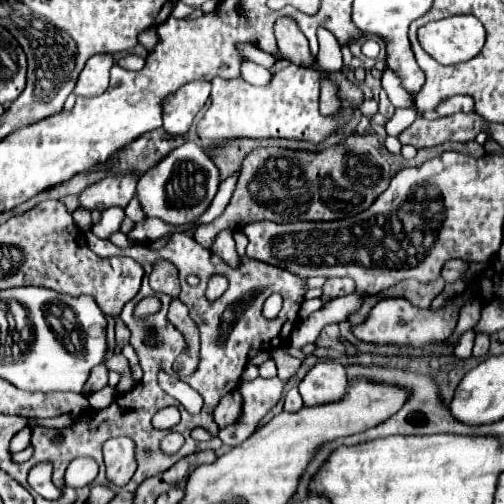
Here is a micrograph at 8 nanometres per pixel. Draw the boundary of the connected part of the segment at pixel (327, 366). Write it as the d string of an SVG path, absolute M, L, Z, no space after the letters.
M319 361L299 383L307 407L339 401L347 389L347 375L339 361Z

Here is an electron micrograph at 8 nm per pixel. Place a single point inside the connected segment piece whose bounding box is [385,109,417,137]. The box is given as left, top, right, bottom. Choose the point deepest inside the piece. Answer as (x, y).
(403, 118)

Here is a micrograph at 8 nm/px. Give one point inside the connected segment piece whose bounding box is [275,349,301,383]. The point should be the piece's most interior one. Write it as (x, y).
(287, 365)

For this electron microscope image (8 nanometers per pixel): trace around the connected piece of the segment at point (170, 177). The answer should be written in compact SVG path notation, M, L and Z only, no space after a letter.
M193 141L177 147L159 165L149 169L137 183L137 195L147 217L159 217L169 225L185 225L197 219L213 201L221 177L213 159Z

